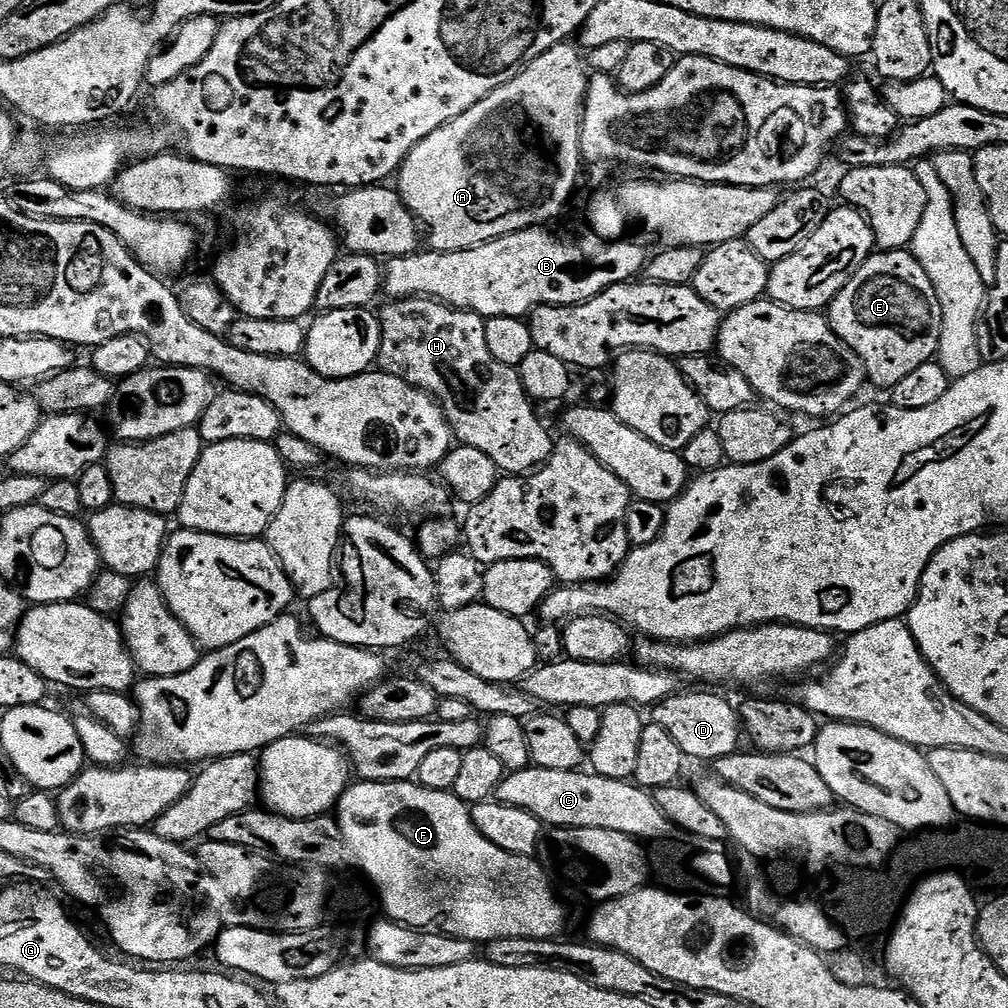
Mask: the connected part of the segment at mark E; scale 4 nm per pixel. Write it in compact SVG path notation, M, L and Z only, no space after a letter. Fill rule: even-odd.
M908 250L873 252L867 262L853 274L850 282L832 299L826 315L838 338L842 338L842 342L846 342L846 346L850 346L850 350L862 358L867 379L871 383L873 380L884 390L898 386L898 382L918 370L918 366L935 361L940 351L942 306L926 270L922 270L922 266Z

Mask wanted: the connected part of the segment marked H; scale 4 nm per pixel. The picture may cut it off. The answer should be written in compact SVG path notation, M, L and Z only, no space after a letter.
M413 296L406 300L392 300L384 309L379 309L380 329L382 330L382 342L380 343L379 367L383 371L394 374L398 378L402 378L406 382L410 382L410 386L420 388L423 392L427 392L429 396L440 403L440 408L444 411L444 416L448 419L448 424L452 427L455 439L459 441L463 447L473 448L474 450L482 450L482 454L486 454L494 463L501 473L508 476L527 476L536 471L537 468L548 463L554 451L554 439L550 433L544 429L542 421L536 417L534 401L529 396L528 391L524 388L524 383L520 380L520 373L515 368L506 366L502 362L498 362L494 358L494 354L490 354L490 346L486 344L486 320L485 317L479 316L476 312L470 312L462 308L452 308L448 304L441 304L439 300L433 300L426 296Z

